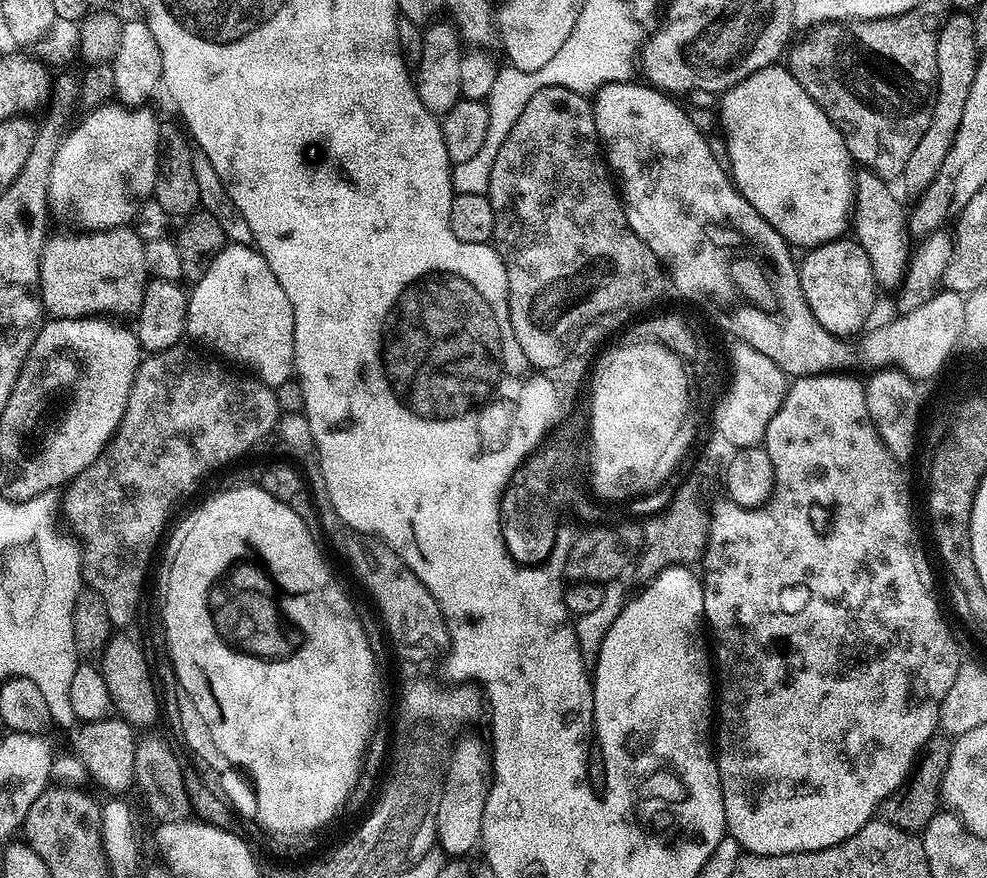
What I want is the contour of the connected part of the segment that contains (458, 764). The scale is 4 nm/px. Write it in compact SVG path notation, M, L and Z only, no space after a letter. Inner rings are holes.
M457 739L448 761L448 771L444 773L442 802L438 802L436 819L436 840L449 857L467 857L467 852L479 845L482 810L486 810L486 798L491 783L492 758L485 741L483 744L480 740Z

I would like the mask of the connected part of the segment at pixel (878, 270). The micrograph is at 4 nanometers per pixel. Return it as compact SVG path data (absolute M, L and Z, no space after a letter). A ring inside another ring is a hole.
M860 170L854 176L854 211L850 216L850 224L856 233L856 243L866 250L866 258L870 258L870 266L874 270L877 289L899 289L904 283L904 275L908 273L908 262L912 258L913 237L908 231L908 212L906 204L892 193L893 185L887 180L878 178L878 174Z

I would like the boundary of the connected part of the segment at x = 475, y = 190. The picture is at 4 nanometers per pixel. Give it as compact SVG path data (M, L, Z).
M577 24L574 30L570 30L570 38L566 38L566 43L558 49L558 54L554 54L554 58L550 58L550 62L546 62L546 66L529 72L504 66L497 71L494 86L490 89L486 101L488 125L485 137L482 138L482 146L479 147L478 154L474 154L474 158L466 158L466 162L455 165L452 170L452 187L457 193L478 195L487 193L490 170L494 166L494 158L502 142L506 142L506 134L510 134L514 122L518 122L518 114L522 114L526 102L530 102L530 98L534 98L538 90L550 86L562 86L583 96L594 94L600 89L592 80L592 40L584 37L584 28L579 28Z

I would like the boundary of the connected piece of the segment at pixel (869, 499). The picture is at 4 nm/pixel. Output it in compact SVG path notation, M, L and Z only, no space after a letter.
M825 374L822 376L802 376L793 379L788 386L788 393L782 402L781 408L774 418L771 418L769 426L766 427L762 446L766 454L770 454L770 462L774 466L774 486L772 496L760 508L743 508L733 500L721 499L721 504L712 504L710 508L710 519L708 521L708 545L702 557L704 572L702 571L702 583L704 585L704 618L710 629L710 648L714 653L714 676L718 681L718 727L714 732L714 755L720 785L722 786L722 802L725 804L725 822L727 824L727 835L733 836L739 842L745 853L754 856L781 856L782 854L794 854L795 852L813 852L814 850L826 850L830 846L838 846L846 838L858 834L862 826L877 815L880 803L894 790L904 785L909 772L917 756L920 747L931 736L937 735L940 702L954 684L955 674L962 663L960 648L940 613L940 604L932 597L924 576L920 573L920 564L916 561L916 548L912 543L916 536L912 533L912 508L908 505L908 480L900 469L901 461L893 456L881 442L876 433L876 427L872 424L870 414L866 410L866 394L864 384L856 381L852 376L845 374Z

